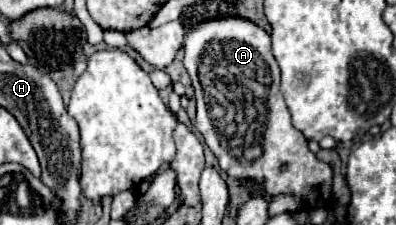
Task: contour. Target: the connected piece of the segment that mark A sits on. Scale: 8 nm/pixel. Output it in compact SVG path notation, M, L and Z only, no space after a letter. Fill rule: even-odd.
M219 17L207 19L191 27L185 39L185 69L193 81L195 99L197 99L197 129L201 131L205 143L219 161L219 167L237 179L255 179L259 181L269 195L295 193L305 199L307 209L329 207L331 205L331 167L311 153L309 143L301 131L291 123L289 109L283 95L279 93L279 67L271 55L271 37L253 21L243 17ZM287 163L287 169L281 171L281 165Z

